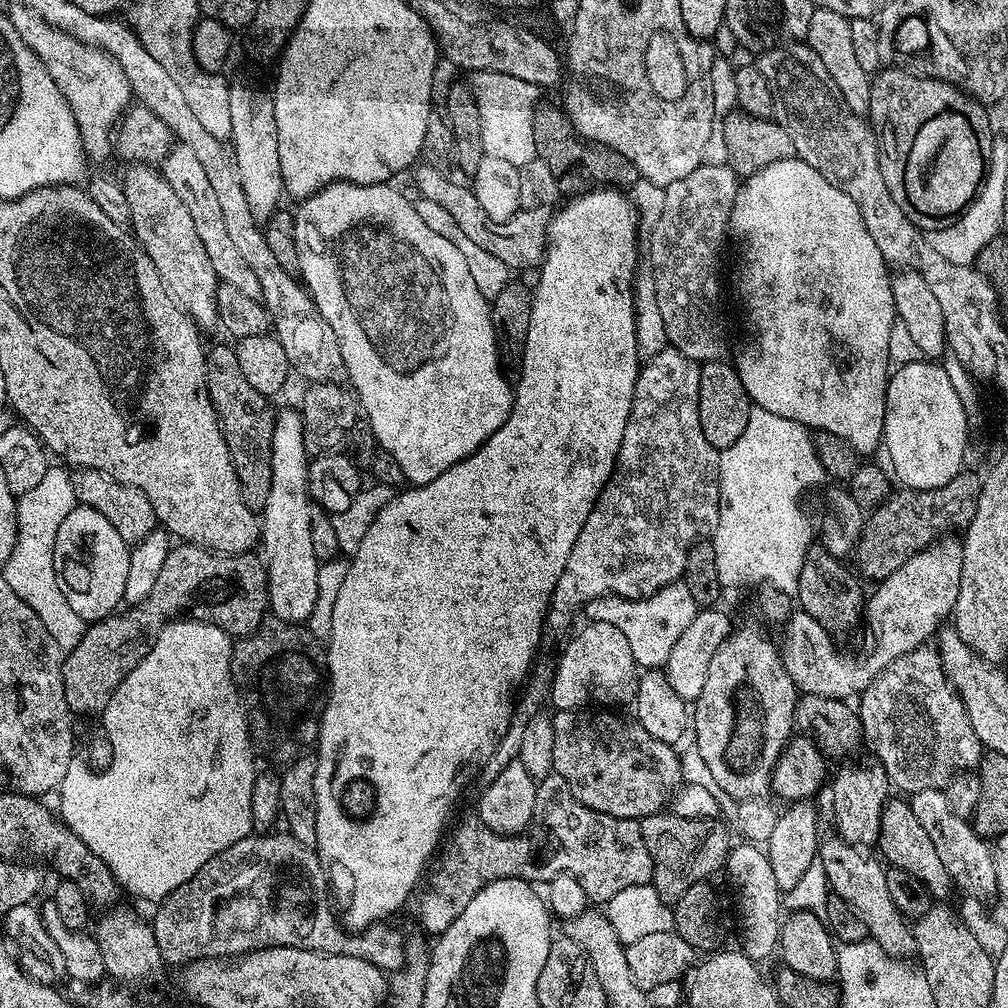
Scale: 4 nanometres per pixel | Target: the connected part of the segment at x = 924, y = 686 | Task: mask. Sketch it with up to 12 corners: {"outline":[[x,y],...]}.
{"outline":[[932,646],[860,693],[893,789],[947,788],[986,752]]}

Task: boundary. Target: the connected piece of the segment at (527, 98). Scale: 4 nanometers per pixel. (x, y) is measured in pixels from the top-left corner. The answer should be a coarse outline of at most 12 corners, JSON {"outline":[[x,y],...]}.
{"outline":[[478,72],[484,154],[518,169],[537,159],[541,89]]}

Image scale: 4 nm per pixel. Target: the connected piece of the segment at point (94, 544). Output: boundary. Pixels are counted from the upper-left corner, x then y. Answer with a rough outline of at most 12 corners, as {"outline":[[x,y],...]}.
{"outline":[[77,506],[54,538],[54,570],[74,614],[121,607],[130,546]]}

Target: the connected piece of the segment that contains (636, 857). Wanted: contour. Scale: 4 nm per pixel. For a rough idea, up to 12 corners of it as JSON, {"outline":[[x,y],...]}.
{"outline":[[555,770],[527,828],[447,833],[416,916],[445,932],[502,878],[568,872],[589,901],[651,885],[639,820],[582,806]]}

